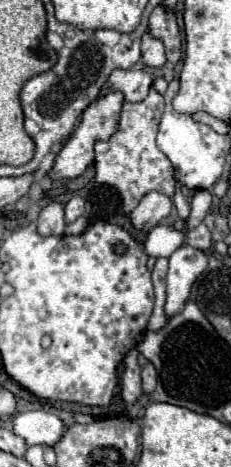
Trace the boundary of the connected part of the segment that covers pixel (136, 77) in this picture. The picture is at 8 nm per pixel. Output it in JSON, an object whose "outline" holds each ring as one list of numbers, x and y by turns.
{"outline":[[118,68,112,72,112,76,106,80,104,88,100,88,98,96,106,96,110,92,122,92,124,102,142,102,150,90,152,78,142,68]]}

